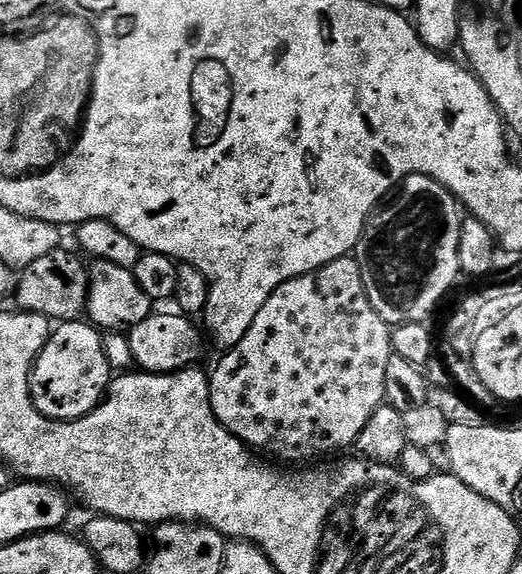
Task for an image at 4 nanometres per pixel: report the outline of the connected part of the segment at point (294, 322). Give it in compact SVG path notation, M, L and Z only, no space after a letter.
M354 257L338 258L312 274L302 274L300 278L281 284L265 300L265 308L257 312L257 320L249 324L249 332L241 336L241 344L222 355L223 359L210 371L211 407L215 418L234 438L239 438L245 445L262 452L264 455L276 454L287 462L299 462L302 458L319 458L322 454L331 454L334 450L354 447L357 436L361 436L361 428L369 424L369 416L377 412L377 408L385 402L385 368L389 368L392 327L377 314L376 308L370 303L366 292L365 280L362 279L361 268Z

